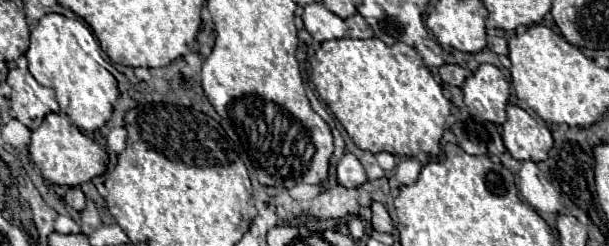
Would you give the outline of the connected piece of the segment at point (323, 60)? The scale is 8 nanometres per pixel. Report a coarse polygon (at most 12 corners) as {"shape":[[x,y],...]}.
{"shape":[[321,43],[311,81],[359,149],[441,155],[451,101],[421,55]]}

